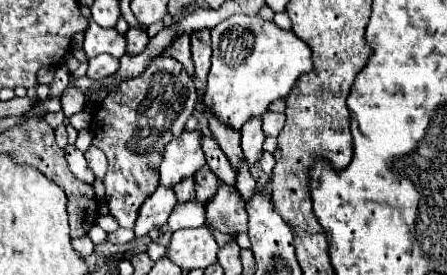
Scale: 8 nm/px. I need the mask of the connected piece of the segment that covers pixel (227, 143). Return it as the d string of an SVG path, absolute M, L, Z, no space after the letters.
M203 104L203 114L205 114L207 122L209 122L213 138L217 140L217 144L221 146L221 150L227 154L229 162L237 170L241 166L241 162L243 162L241 146L239 146L239 130L229 130L229 126L225 126L225 122L221 122L219 118L213 118L213 114L209 114L209 110L205 110L205 104Z

